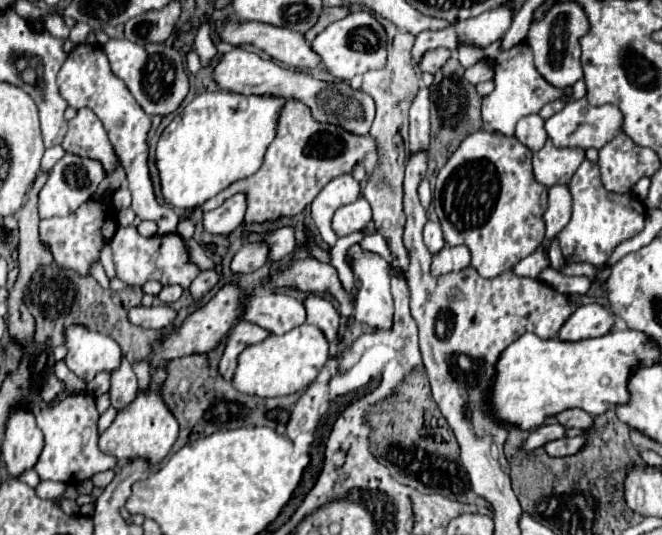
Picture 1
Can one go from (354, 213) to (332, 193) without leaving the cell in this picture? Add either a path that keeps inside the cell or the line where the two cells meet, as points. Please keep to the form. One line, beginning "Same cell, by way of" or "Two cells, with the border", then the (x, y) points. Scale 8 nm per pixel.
Two cells, with the border (332, 212), (344, 205), (353, 203), (353, 200), (361, 196)

